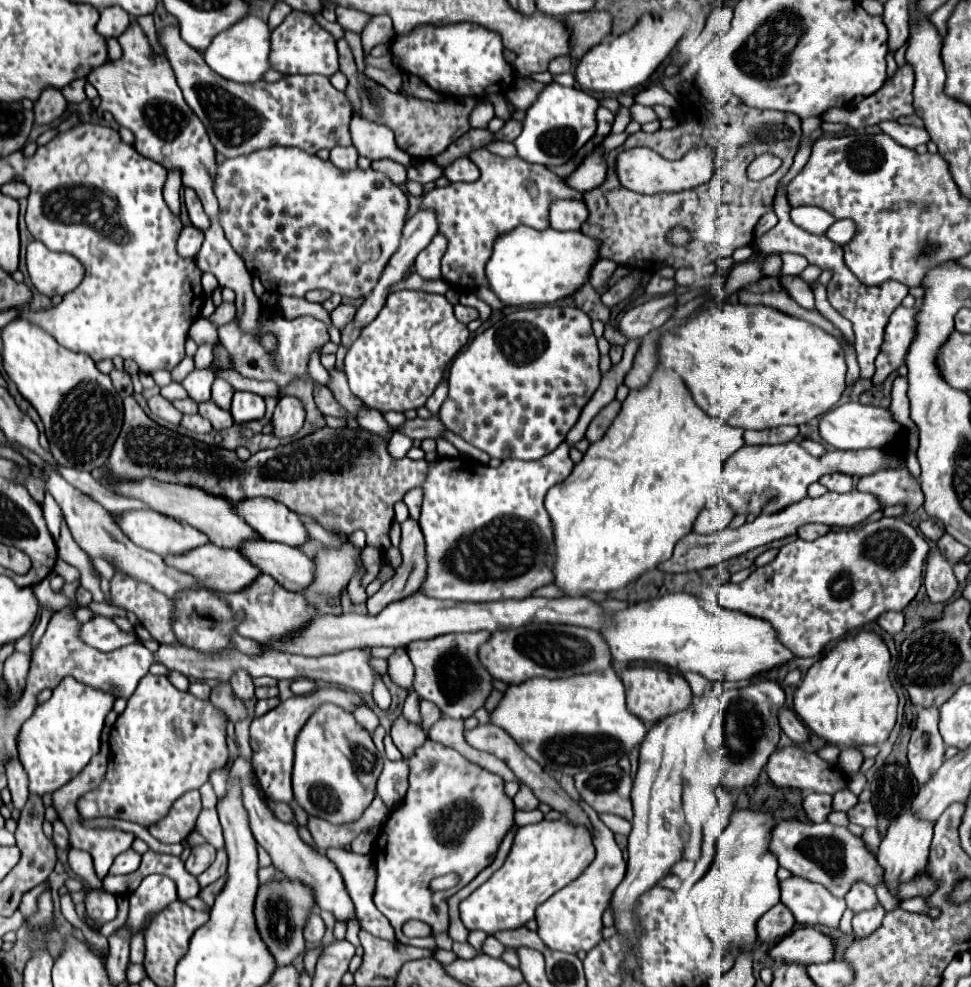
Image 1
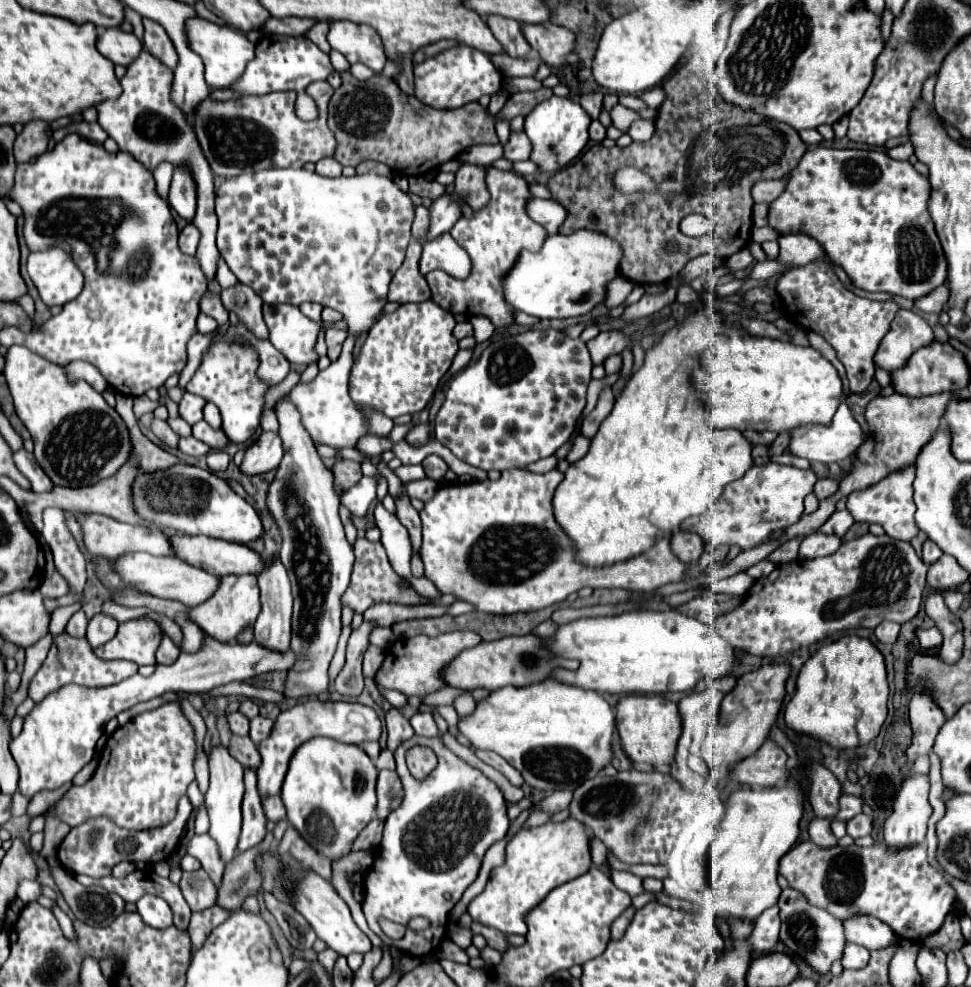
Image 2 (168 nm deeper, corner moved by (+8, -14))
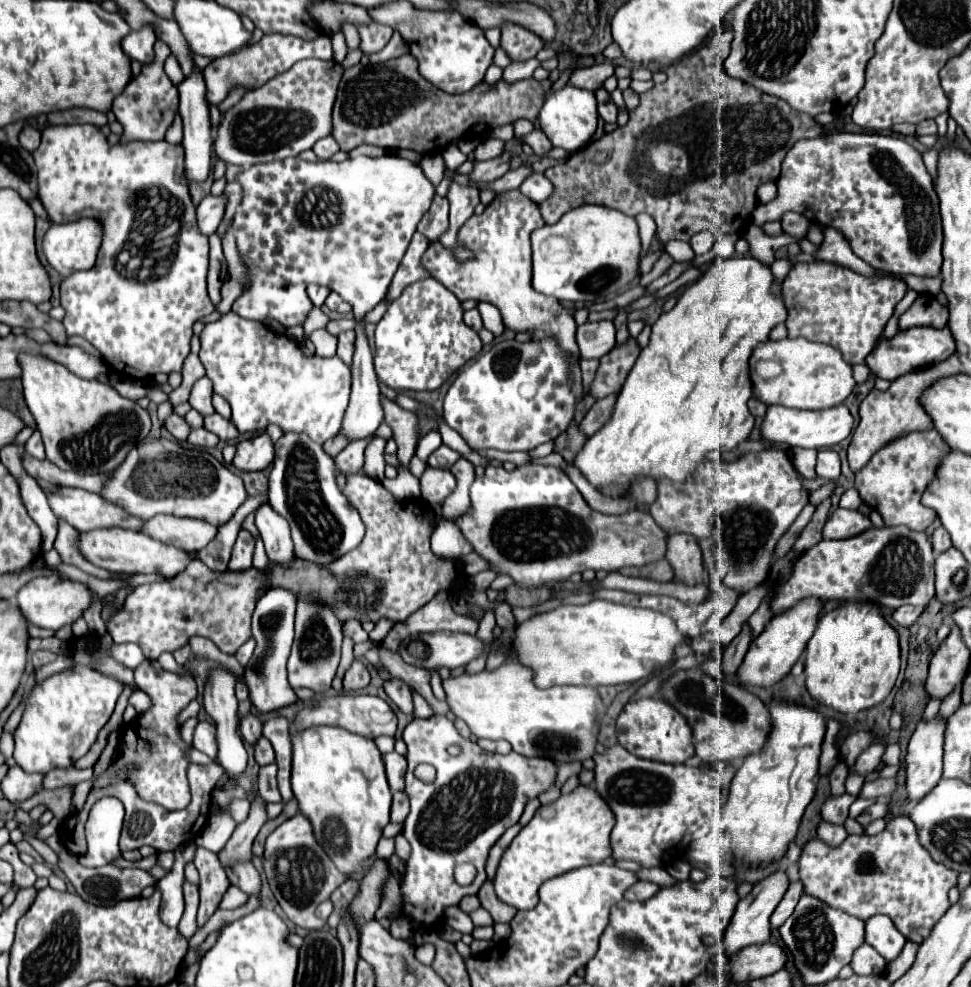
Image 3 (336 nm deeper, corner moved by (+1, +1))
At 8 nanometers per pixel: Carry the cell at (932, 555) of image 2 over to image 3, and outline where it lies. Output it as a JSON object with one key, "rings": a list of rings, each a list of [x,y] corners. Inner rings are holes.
{"rings":[[[939,526],[939,528],[933,532],[931,542],[933,542],[933,552],[935,552],[935,556],[941,554],[941,552],[945,552],[945,550],[949,550],[949,548],[953,546],[953,544],[951,544],[951,538],[949,538],[949,534],[947,534],[947,530],[945,530],[943,526]]]}

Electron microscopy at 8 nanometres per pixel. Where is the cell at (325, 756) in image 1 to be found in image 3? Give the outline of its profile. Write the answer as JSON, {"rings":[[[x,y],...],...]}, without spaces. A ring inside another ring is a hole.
{"rings":[[[311,726],[295,732],[293,736],[293,794],[299,802],[299,810],[313,824],[313,834],[333,864],[347,878],[363,870],[363,862],[375,856],[383,828],[389,824],[391,790],[385,778],[385,766],[375,742],[335,726]]]}

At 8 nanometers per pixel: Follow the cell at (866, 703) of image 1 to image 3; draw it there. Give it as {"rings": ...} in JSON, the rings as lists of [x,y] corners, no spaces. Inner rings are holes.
{"rings":[[[849,600],[819,618],[817,630],[807,642],[805,682],[809,694],[821,704],[851,716],[887,698],[897,680],[899,664],[899,634],[883,618],[879,604]]]}

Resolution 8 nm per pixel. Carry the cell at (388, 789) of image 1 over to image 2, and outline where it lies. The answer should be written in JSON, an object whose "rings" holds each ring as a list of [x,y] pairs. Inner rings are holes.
{"rings":[[[380,771],[376,793],[378,793],[376,817],[386,819],[396,807],[400,807],[404,799],[404,789],[402,789],[402,783],[396,771]]]}

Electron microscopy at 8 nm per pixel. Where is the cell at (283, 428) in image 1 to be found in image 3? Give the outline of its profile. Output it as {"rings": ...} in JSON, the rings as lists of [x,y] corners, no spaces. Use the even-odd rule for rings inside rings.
{"rings":[[[259,434],[257,438],[243,440],[237,444],[233,466],[241,472],[259,472],[273,462],[273,456],[275,448],[271,438],[267,434]]]}

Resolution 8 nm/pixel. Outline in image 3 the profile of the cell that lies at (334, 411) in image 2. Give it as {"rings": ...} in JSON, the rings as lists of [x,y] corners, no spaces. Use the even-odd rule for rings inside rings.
{"rings":[[[233,312],[221,316],[217,322],[205,324],[199,338],[199,358],[205,366],[207,378],[213,382],[213,390],[231,404],[231,420],[239,432],[257,432],[265,430],[269,424],[277,424],[283,434],[303,432],[319,444],[337,436],[351,394],[351,372],[343,364],[343,360],[339,360],[339,356],[305,356],[299,344],[287,338],[283,332],[273,332],[263,322],[245,320]]]}

